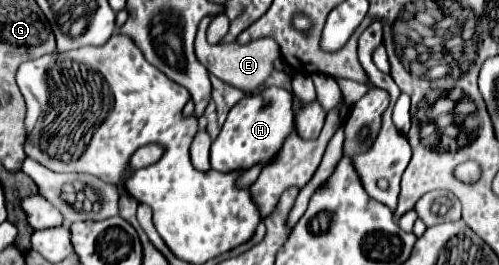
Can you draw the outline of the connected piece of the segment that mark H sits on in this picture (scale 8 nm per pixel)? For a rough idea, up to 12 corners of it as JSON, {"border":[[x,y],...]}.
{"border":[[291,93],[245,95],[211,145],[221,173],[269,165],[293,131]]}

